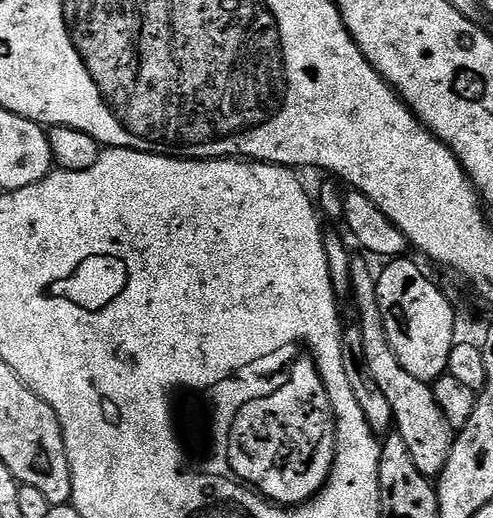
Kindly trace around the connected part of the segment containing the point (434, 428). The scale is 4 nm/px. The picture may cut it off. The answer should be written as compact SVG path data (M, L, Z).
M353 258L350 265L350 281L352 282L351 298L356 299L356 311L360 314L358 326L362 333L362 353L364 354L364 370L382 389L386 401L390 401L392 421L395 434L406 441L406 449L418 465L418 473L427 479L435 480L448 460L448 451L452 448L454 432L446 421L442 409L438 409L438 401L434 401L431 386L418 377L406 373L386 337L386 325L382 321L382 309L378 305L378 289L376 288L377 272L367 263L367 258Z

